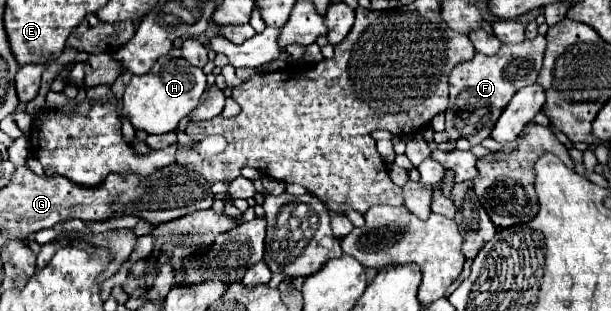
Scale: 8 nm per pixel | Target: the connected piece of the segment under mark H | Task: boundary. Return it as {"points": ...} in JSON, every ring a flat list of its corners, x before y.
{"points":[[161,56,147,74,131,78,123,94,123,110,135,130,145,130,147,134,173,132,179,120,185,118,199,104,205,88,207,80,201,68,191,66,183,58]]}

